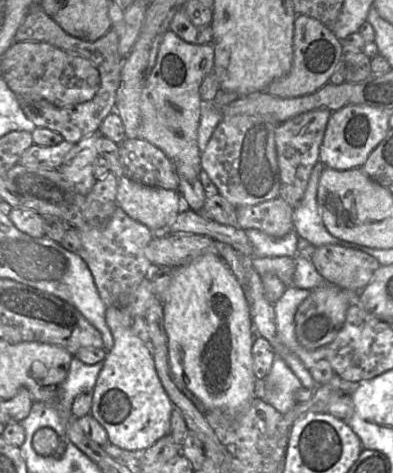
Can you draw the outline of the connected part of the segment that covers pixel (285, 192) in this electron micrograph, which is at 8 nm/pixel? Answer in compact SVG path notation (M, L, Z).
M316 109L305 112L279 124L275 131L275 146L280 172L280 199L296 209L305 194L311 172L319 161L322 144L331 111Z

